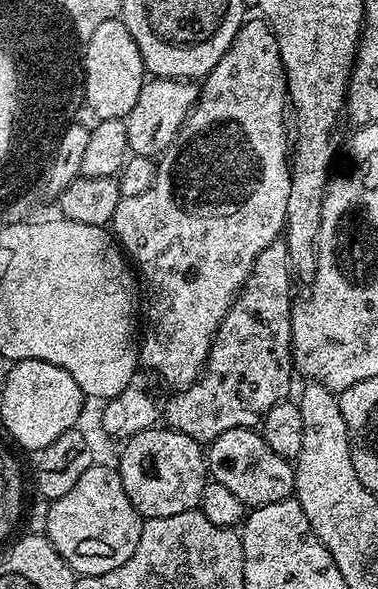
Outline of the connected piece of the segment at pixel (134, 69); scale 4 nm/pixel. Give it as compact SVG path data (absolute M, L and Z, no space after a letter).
M123 19L102 22L94 34L86 37L84 56L82 52L82 75L84 77L83 99L86 108L96 115L97 121L124 120L134 110L138 94L146 83L144 59L138 50L138 42L126 30Z

